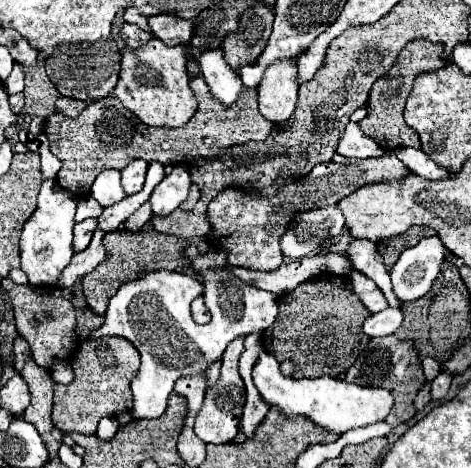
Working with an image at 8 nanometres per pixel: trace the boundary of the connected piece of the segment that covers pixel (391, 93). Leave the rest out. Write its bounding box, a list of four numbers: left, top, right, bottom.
[359,38,447,150]

